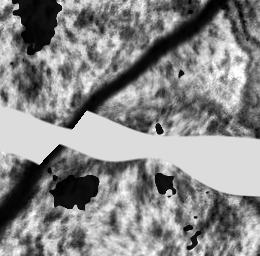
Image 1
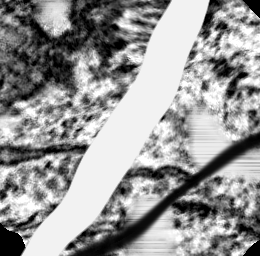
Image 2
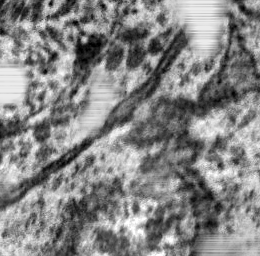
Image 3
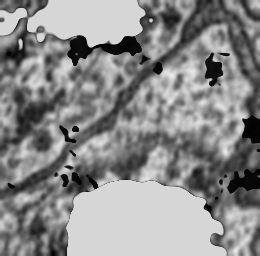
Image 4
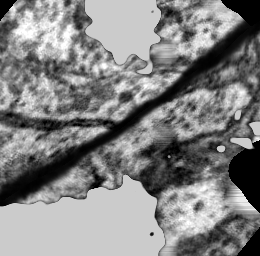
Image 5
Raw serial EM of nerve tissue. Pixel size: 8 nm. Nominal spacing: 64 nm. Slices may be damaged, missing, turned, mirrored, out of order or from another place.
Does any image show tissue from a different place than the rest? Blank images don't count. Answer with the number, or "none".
none

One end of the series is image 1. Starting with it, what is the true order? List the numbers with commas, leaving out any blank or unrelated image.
1, 4, 2, 5, 3

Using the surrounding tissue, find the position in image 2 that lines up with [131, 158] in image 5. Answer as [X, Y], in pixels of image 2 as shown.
[112, 83]

